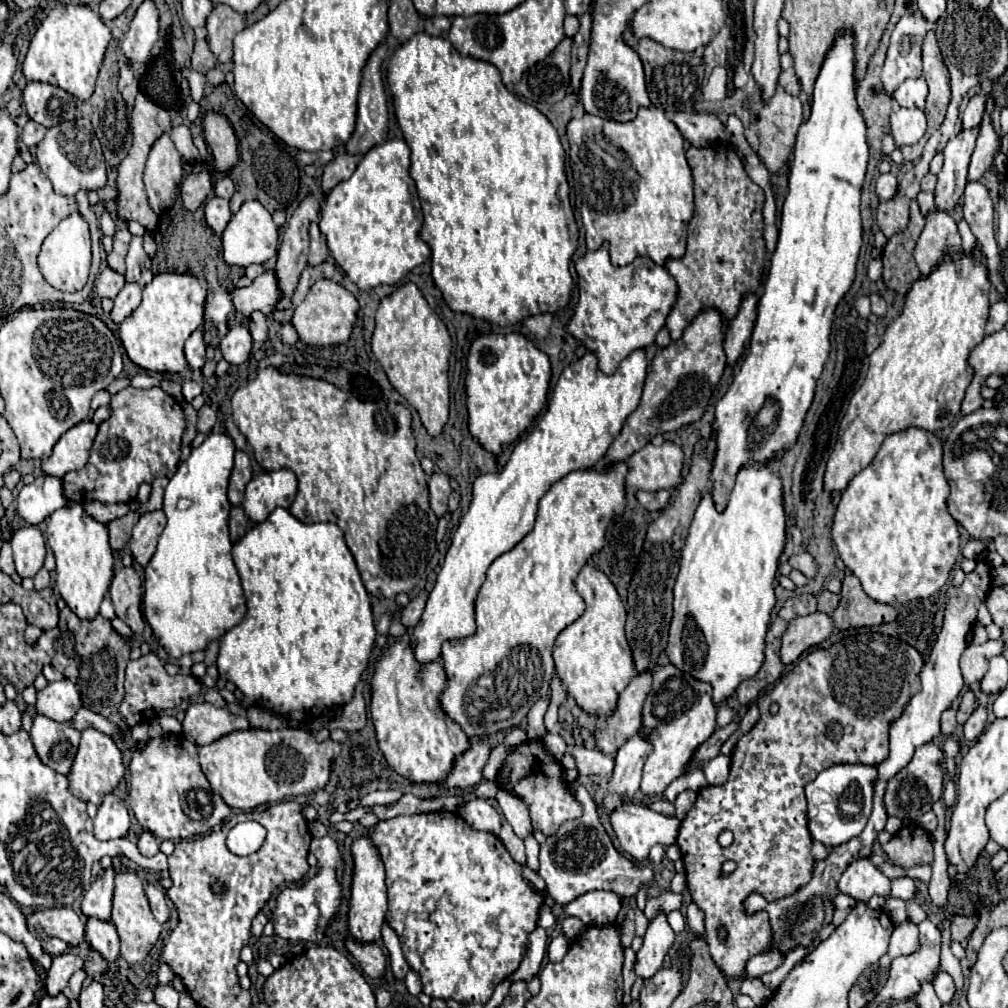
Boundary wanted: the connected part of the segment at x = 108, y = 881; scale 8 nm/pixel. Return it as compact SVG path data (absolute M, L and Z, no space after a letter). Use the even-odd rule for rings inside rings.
M122 854L112 858L110 868L90 886L90 890L82 898L82 914L88 918L98 918L110 922L110 908L112 908L112 890L114 890L114 876L122 866Z

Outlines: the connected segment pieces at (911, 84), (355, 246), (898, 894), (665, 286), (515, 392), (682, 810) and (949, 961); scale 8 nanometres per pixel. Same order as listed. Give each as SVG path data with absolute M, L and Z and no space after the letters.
M912 78L912 80L906 80L894 94L896 102L902 106L902 108L924 108L924 100L926 100L926 94L928 94L928 86L926 86L926 80L924 78Z
M388 140L368 150L354 174L332 188L332 192L326 196L320 216L320 230L328 240L328 248L336 264L354 284L360 286L360 290L370 290L380 284L398 284L414 266L430 258L430 246L420 240L422 224L424 216L420 212L414 180L410 178L410 148L404 140Z
M900 878L892 882L892 898L904 898L910 900L916 894L916 882L912 878Z
M608 242L594 252L586 252L576 262L576 272L580 300L568 332L598 356L604 374L612 374L632 350L654 344L656 332L666 324L668 310L676 300L676 282L662 266L644 256L626 266L614 266L608 256Z
M512 332L512 334L508 334L508 336L504 336L504 334L488 334L488 336L476 338L476 340L472 342L472 346L470 346L470 354L468 354L468 376L466 376L468 430L470 430L470 434L474 436L474 440L476 440L484 450L492 452L494 456L500 456L500 454L502 454L502 448L504 448L504 446L510 446L520 434L524 434L524 432L532 426L534 418L536 418L536 416L542 412L542 408L546 406L546 400L548 400L548 382L550 382L550 360L548 360L548 356L546 356L542 350L538 350L526 336L522 336L522 334L518 334L518 332Z
M684 790L684 792L680 792L678 796L676 796L676 816L682 820L684 818L684 814L692 808L692 802L696 800L696 792L692 792L692 790Z
M944 918L944 924L942 924L942 956L940 956L940 968L954 978L956 990L962 990L964 976L962 976L958 958L954 958L954 954L950 952L950 922L946 918Z

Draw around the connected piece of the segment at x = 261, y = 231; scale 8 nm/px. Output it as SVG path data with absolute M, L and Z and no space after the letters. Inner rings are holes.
M256 200L244 202L222 234L222 256L230 266L262 264L276 256L276 246L278 246L278 226L272 222L272 214Z

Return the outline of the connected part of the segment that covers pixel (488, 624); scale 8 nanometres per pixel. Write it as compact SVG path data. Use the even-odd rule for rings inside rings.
M614 462L606 464L602 470L574 470L558 480L540 500L534 528L512 550L504 552L490 564L486 582L482 584L476 600L476 634L464 640L444 642L442 660L448 686L440 696L440 704L472 740L496 734L502 728L506 730L520 726L522 720L526 720L532 704L550 692L550 680L554 676L554 640L566 626L576 622L586 608L584 600L576 592L574 580L590 556L602 550L606 528L612 518L626 510L626 474L626 462Z

